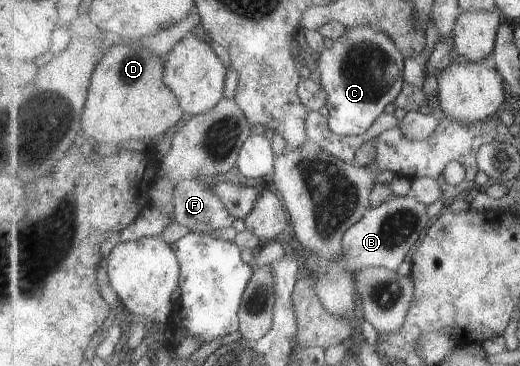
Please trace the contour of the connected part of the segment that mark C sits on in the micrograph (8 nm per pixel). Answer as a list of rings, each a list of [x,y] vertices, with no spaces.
[[[371,24],[346,28],[343,35],[337,38],[333,46],[321,54],[318,60],[319,82],[328,93],[328,104],[326,105],[329,110],[328,124],[335,135],[365,134],[373,126],[373,122],[383,114],[385,108],[401,95],[404,86],[403,70],[406,57],[395,44],[395,40],[391,38],[391,34],[375,30]]]

